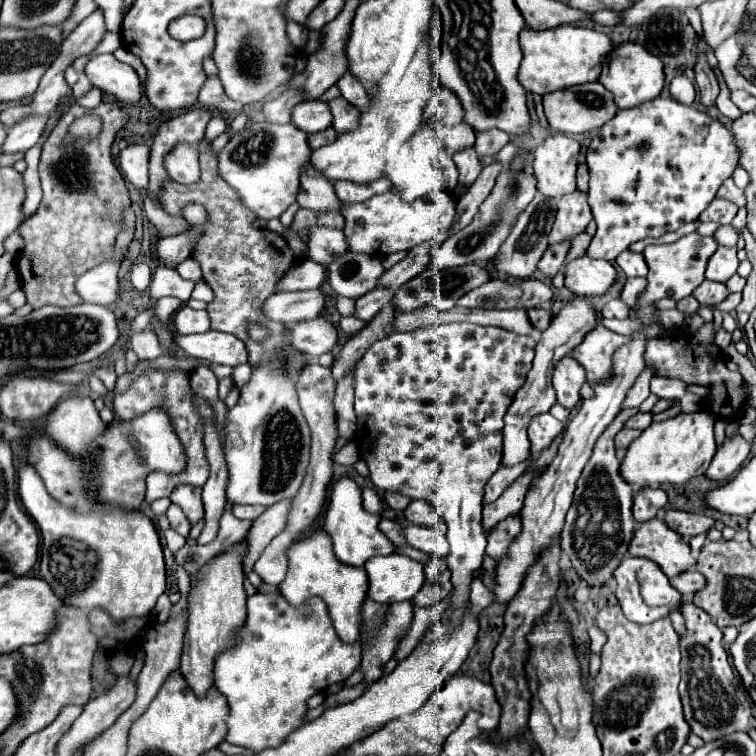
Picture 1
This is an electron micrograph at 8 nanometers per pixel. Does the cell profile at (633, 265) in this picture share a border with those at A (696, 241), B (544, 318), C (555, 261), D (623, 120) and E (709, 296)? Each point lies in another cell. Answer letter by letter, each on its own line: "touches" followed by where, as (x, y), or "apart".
A: touches (646, 263)
B: apart
C: apart
D: touches (620, 252)
E: apart

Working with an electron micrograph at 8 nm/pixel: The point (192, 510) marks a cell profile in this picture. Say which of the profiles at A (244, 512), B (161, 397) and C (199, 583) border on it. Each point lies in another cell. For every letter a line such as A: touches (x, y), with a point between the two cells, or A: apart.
A: apart
B: touches (185, 483)
C: apart

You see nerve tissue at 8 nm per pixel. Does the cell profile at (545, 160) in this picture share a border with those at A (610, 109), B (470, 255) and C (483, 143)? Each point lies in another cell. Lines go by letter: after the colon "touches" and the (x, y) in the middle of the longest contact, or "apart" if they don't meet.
A: touches (564, 133)
B: touches (535, 180)
C: apart

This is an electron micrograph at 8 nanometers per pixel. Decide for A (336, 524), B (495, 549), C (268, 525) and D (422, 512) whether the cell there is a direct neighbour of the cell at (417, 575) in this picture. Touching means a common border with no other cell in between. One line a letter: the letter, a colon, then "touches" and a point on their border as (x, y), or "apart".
A: touches (377, 555)
B: apart
C: apart
D: apart

